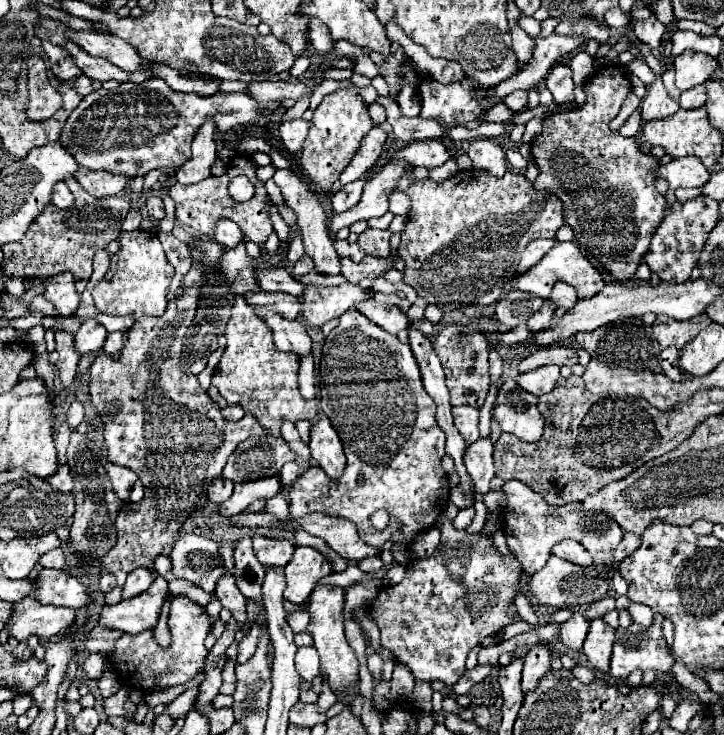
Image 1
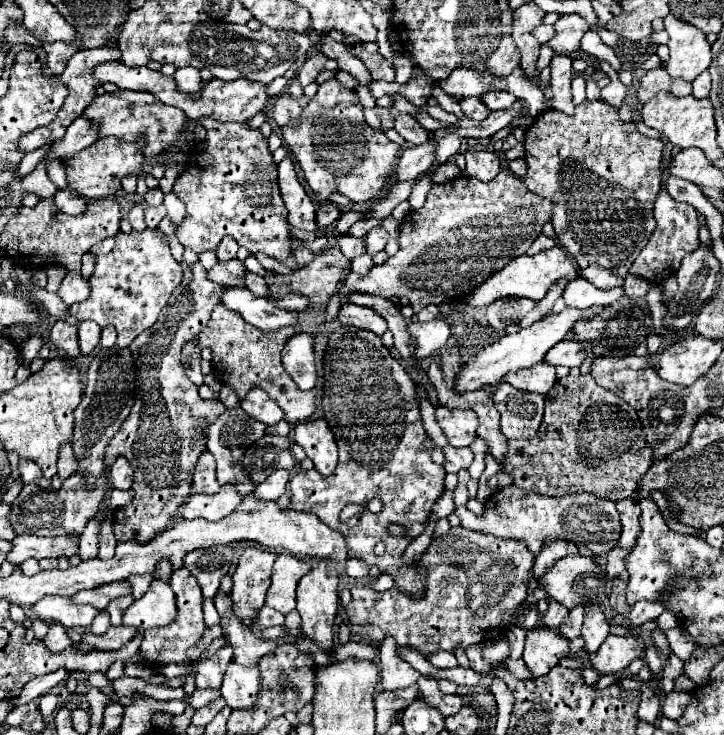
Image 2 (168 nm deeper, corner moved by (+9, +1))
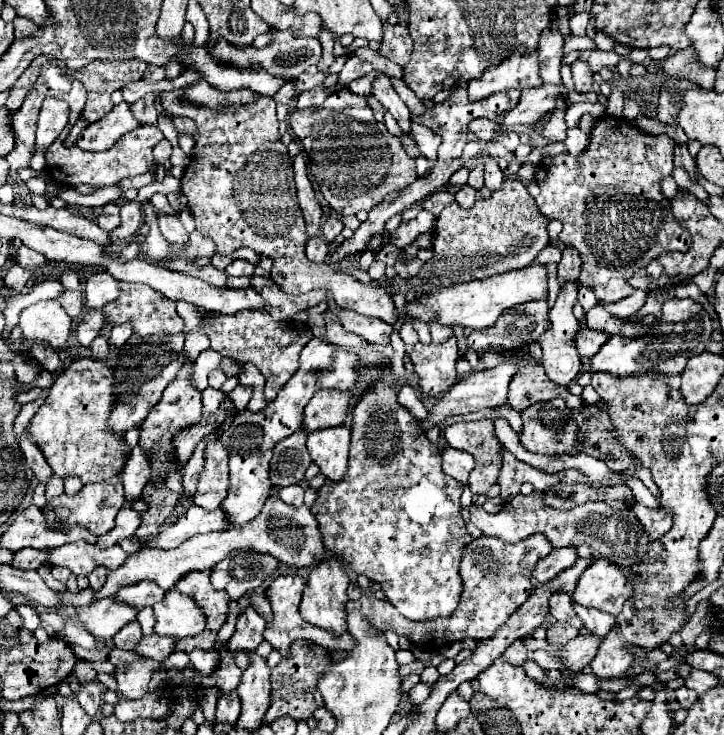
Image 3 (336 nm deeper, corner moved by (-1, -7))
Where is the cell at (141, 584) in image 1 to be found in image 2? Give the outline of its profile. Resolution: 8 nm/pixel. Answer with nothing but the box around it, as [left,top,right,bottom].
[107,595,133,625]

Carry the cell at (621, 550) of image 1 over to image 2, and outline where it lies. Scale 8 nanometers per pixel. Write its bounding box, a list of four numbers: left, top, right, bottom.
[617,499,641,549]

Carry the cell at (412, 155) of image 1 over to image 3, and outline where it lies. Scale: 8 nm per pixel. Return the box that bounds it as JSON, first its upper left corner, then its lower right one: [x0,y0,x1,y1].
[501,85,567,125]

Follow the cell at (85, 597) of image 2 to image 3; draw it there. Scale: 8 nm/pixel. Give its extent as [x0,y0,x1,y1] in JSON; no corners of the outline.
[117,581,167,607]

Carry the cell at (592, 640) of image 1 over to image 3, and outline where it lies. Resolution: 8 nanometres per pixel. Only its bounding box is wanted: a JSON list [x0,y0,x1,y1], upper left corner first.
[573,601,615,637]

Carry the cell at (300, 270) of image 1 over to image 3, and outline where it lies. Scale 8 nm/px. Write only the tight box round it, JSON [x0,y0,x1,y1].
[307,235,329,263]

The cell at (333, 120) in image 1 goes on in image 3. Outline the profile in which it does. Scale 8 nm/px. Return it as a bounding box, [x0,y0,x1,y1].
[289,89,417,215]

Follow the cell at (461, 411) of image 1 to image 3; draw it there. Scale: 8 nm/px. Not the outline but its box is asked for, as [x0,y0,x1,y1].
[445,419,503,495]

